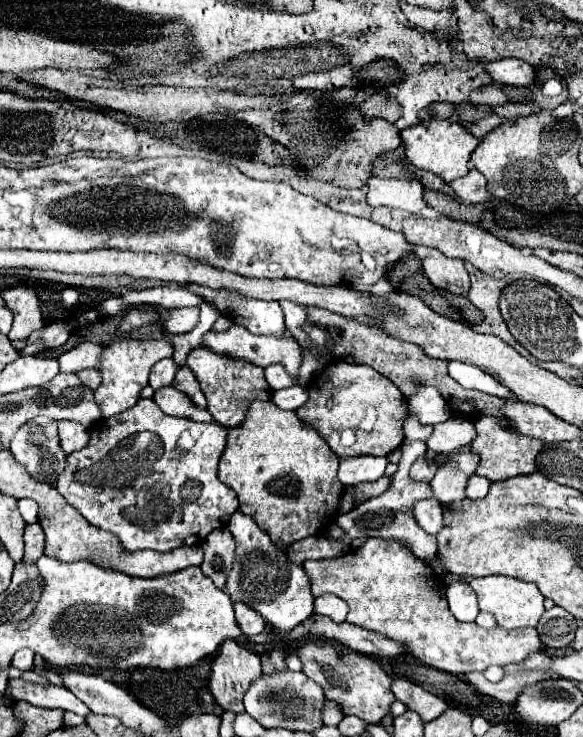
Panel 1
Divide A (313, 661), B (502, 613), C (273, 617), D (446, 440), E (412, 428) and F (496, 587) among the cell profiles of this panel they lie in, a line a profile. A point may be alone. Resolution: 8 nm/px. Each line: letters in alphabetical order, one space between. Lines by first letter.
A
B F
C
D
E

